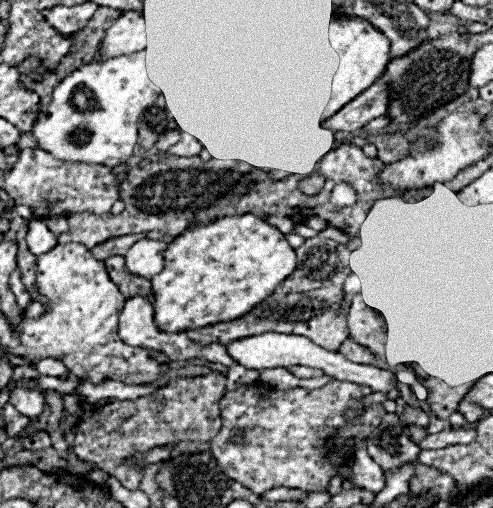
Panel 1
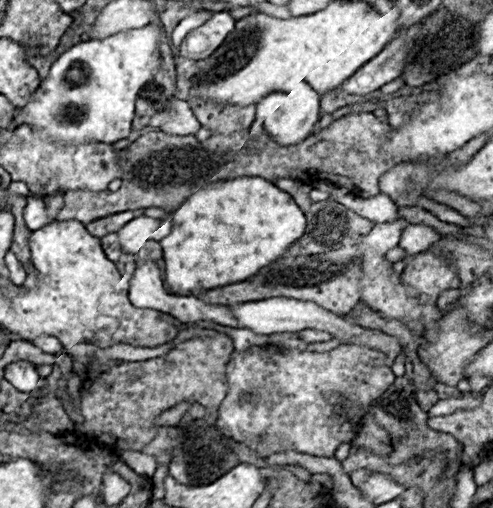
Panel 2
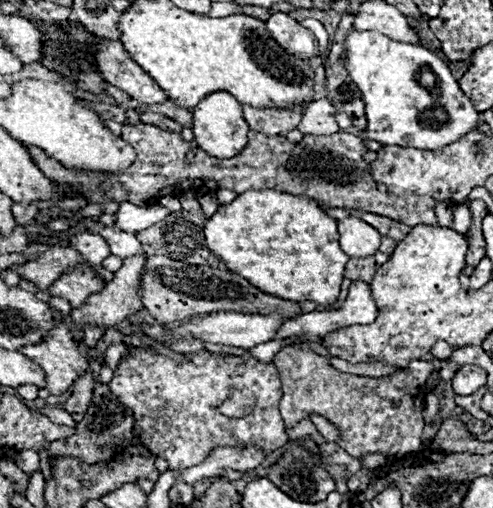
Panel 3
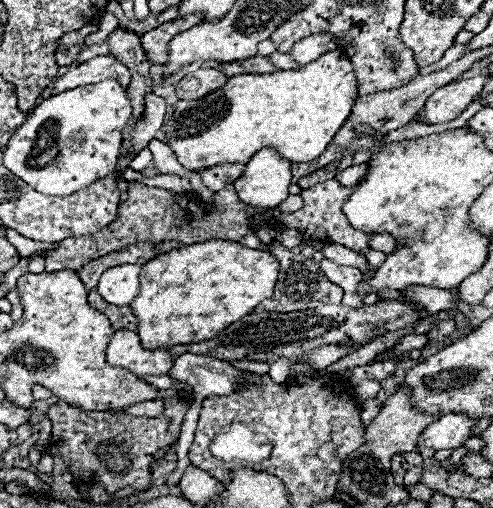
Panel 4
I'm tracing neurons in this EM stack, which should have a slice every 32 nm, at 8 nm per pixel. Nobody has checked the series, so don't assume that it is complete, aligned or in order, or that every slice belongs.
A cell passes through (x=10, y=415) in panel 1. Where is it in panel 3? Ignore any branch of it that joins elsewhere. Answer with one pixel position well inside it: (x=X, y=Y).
(x=471, y=404)

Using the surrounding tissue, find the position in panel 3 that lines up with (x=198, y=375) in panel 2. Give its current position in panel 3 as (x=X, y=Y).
(x=305, y=389)

